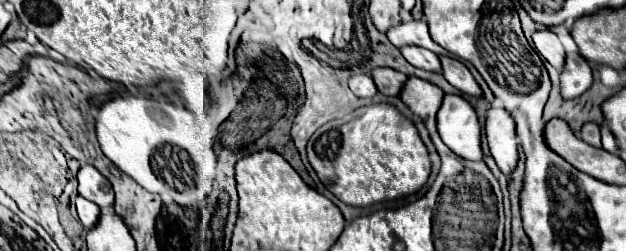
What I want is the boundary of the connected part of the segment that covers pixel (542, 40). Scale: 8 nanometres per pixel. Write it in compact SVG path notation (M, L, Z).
M543 28L543 30L537 30L533 34L533 44L537 48L537 52L547 60L551 62L557 70L563 68L565 64L565 50L557 38L555 32L551 32L549 28Z

